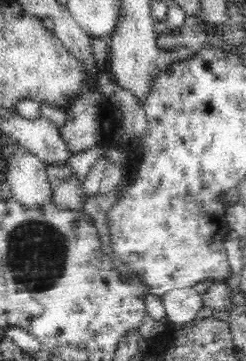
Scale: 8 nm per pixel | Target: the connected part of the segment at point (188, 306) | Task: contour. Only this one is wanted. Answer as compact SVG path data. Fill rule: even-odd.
M194 288L173 289L161 296L170 326L187 325L204 307L202 296Z

